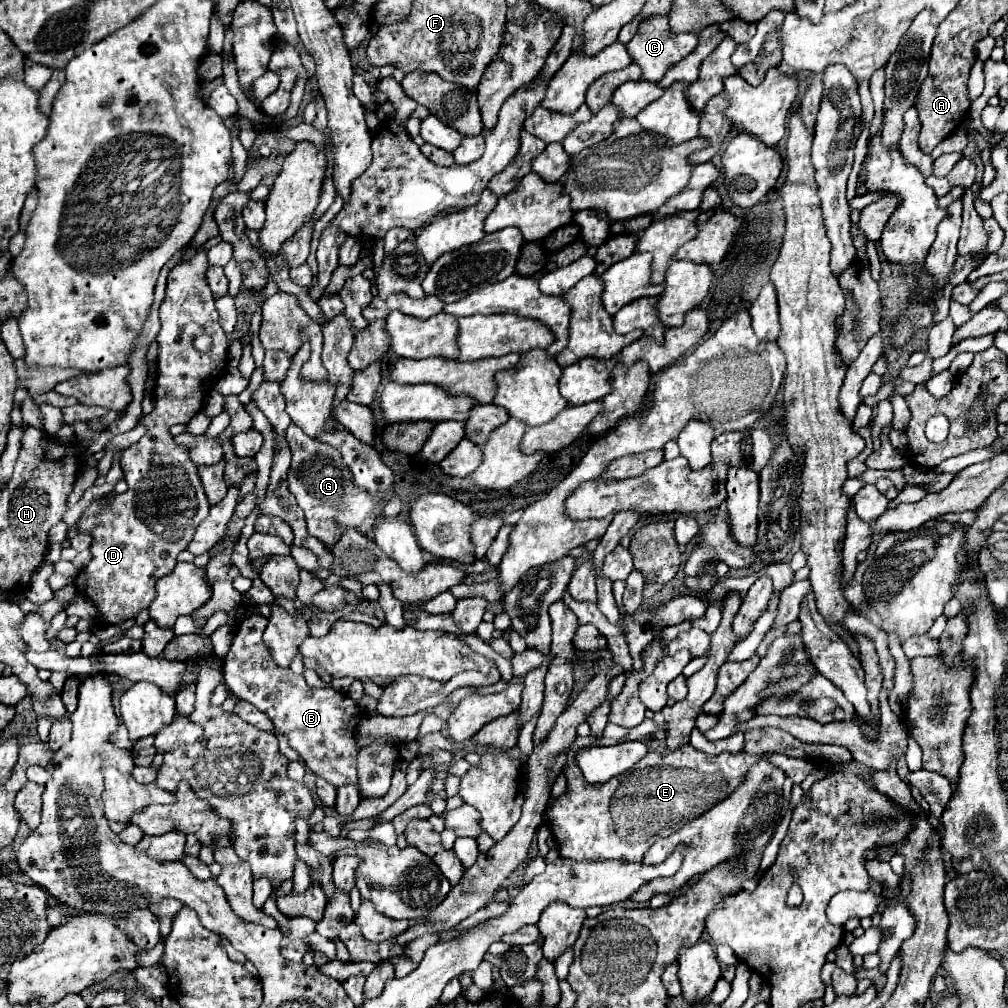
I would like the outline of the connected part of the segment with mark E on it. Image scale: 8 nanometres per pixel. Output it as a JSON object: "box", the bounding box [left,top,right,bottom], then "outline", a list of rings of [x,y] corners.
{"box":[546,720,822,862],"outline":[[[644,720],[640,726],[632,728],[632,740],[640,740],[646,742],[650,752],[644,760],[640,760],[640,764],[636,764],[636,768],[630,768],[628,772],[610,778],[604,784],[588,784],[576,764],[576,752],[578,746],[582,744],[580,740],[576,740],[570,748],[568,748],[568,760],[564,766],[564,774],[566,774],[566,792],[558,798],[550,798],[548,800],[548,808],[546,808],[546,824],[552,832],[552,836],[558,842],[558,850],[562,858],[570,858],[570,860],[620,860],[620,862],[640,862],[644,852],[662,836],[670,836],[672,832],[676,832],[678,828],[682,828],[684,824],[688,824],[690,820],[694,820],[696,816],[702,816],[708,808],[712,808],[712,804],[718,804],[720,800],[724,800],[724,796],[728,796],[730,792],[734,792],[740,786],[740,780],[746,778],[746,774],[750,772],[750,768],[754,764],[758,764],[760,760],[770,762],[774,768],[780,768],[788,778],[792,778],[792,782],[804,782],[806,776],[816,774],[822,768],[822,762],[818,760],[808,760],[808,758],[790,758],[784,754],[748,754],[748,752],[738,752],[738,754],[730,754],[724,752],[720,756],[708,756],[704,752],[694,750],[690,744],[682,746],[680,750],[666,754],[664,752],[664,742],[666,742],[666,734],[664,730],[656,730],[652,720]]]}

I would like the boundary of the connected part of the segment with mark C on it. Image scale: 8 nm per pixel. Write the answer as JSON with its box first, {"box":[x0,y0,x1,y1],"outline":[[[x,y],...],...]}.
{"box":[626,16,698,82],"outline":[[[654,16],[648,20],[642,20],[634,38],[626,44],[628,54],[632,56],[632,62],[642,68],[642,80],[648,82],[660,82],[664,72],[676,64],[676,60],[682,60],[688,56],[698,44],[698,36],[692,32],[686,34],[672,34],[668,28],[668,18],[666,16]]]}

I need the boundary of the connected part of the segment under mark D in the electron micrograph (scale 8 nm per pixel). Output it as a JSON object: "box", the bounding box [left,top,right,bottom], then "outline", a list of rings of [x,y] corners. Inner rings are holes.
{"box":[76,250,228,626],"outline":[[[196,250],[196,254],[188,262],[180,262],[170,270],[166,298],[160,306],[162,330],[156,338],[160,346],[158,360],[156,360],[156,388],[154,388],[156,408],[148,416],[142,416],[140,422],[146,426],[146,434],[136,444],[128,446],[122,452],[122,460],[120,460],[124,468],[124,478],[128,482],[128,490],[124,494],[96,498],[76,522],[78,534],[92,536],[92,544],[90,544],[92,560],[86,568],[80,570],[76,578],[76,588],[96,604],[98,622],[102,624],[110,624],[110,626],[122,624],[130,618],[136,618],[140,610],[150,606],[150,602],[156,598],[156,588],[154,588],[156,582],[162,576],[168,576],[168,572],[172,572],[172,568],[176,566],[176,556],[182,550],[186,550],[198,524],[208,516],[208,510],[210,510],[196,466],[192,464],[186,448],[176,444],[174,438],[170,436],[170,426],[188,424],[190,418],[200,412],[208,388],[216,382],[222,368],[226,366],[228,338],[222,326],[218,324],[218,310],[214,308],[214,296],[206,282],[206,270],[208,270],[206,250]],[[202,334],[208,334],[212,338],[212,346],[208,352],[200,352],[194,348],[196,336],[202,336]]]}

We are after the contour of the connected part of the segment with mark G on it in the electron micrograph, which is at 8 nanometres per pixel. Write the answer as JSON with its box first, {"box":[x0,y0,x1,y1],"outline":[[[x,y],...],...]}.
{"box":[286,424,382,550],"outline":[[[296,424],[288,426],[286,440],[292,450],[292,464],[288,470],[288,490],[296,496],[298,506],[306,514],[308,534],[316,536],[326,550],[340,540],[346,528],[354,528],[360,534],[370,534],[376,516],[380,516],[382,508],[376,508],[376,500],[366,492],[360,492],[356,484],[352,484],[352,472],[344,468],[340,452],[322,440],[306,436]]]}

